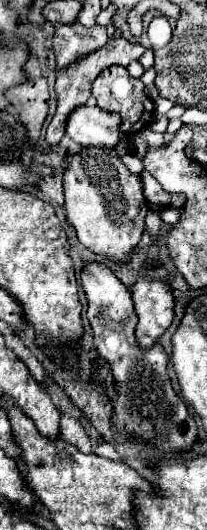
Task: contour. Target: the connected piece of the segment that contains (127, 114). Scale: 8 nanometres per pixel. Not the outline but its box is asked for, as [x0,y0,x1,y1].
[93,66,153,132]

